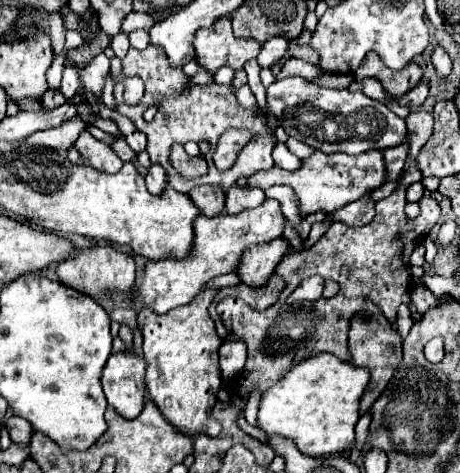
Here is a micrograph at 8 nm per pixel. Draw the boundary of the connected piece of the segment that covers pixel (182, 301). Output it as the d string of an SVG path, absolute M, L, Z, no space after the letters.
M266 199L256 209L244 209L238 215L220 213L216 217L198 215L194 219L194 243L190 253L184 259L160 259L148 261L144 267L144 277L136 279L132 291L124 297L132 309L140 311L142 307L150 307L154 313L162 315L170 309L190 303L204 285L228 271L238 267L238 255L250 245L268 243L270 239L278 239L284 233L284 215L276 199Z

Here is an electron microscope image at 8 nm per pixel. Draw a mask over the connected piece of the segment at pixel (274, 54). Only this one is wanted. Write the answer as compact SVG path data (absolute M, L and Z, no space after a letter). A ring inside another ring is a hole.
M284 37L270 39L266 45L262 45L262 51L258 55L260 67L274 67L274 65L278 65L280 59L284 57L286 49L288 49L288 41Z

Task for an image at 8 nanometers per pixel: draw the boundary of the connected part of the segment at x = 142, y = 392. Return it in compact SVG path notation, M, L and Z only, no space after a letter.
M112 353L102 373L102 387L108 405L124 419L138 417L148 391L146 361L134 353Z

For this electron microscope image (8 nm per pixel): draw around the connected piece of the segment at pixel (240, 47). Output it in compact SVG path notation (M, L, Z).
M218 19L214 27L196 31L194 41L194 59L200 67L214 73L220 67L228 65L230 69L242 69L246 61L256 59L260 43L254 39L236 39L230 27L230 19Z

